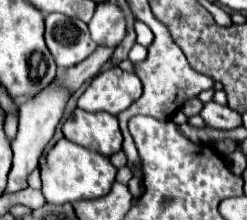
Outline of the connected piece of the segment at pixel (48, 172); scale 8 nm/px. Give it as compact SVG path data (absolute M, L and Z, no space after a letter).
M60 139L50 151L46 151L46 167L40 169L42 175L42 195L46 203L72 203L78 199L96 199L104 197L116 177L116 167L108 157L100 153L92 153L68 139Z

